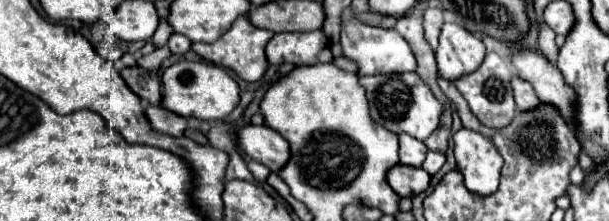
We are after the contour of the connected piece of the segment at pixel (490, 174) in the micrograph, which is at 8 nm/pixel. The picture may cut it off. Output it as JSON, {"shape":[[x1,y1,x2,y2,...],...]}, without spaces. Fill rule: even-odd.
{"shape":[[461,128,453,134,457,170,465,176,465,186,479,194,489,196,499,186,499,172,503,158,489,138,479,132]]}

